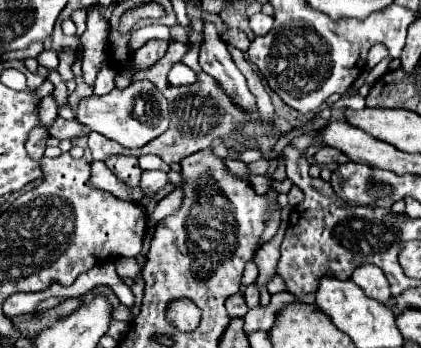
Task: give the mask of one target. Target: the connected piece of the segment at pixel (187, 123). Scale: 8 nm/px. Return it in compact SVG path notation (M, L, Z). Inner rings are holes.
M173 43L169 47L169 51L165 53L165 57L161 61L157 61L157 65L153 65L147 71L139 71L133 75L133 79L149 79L157 85L157 89L169 99L169 107L173 109L171 113L171 125L167 129L167 133L163 133L161 137L153 139L151 145L145 145L141 149L131 151L131 155L141 157L147 153L155 153L159 155L165 163L179 163L181 159L185 159L187 155L193 155L201 149L207 149L211 145L213 139L217 137L227 137L229 133L237 133L239 129L243 129L249 123L249 117L245 117L245 113L237 111L237 107L233 105L233 101L229 101L229 97L225 97L225 93L221 93L219 85L207 75L207 73L199 73L197 75L197 83L193 83L193 87L171 87L167 83L167 73L169 69L185 55L185 43Z

